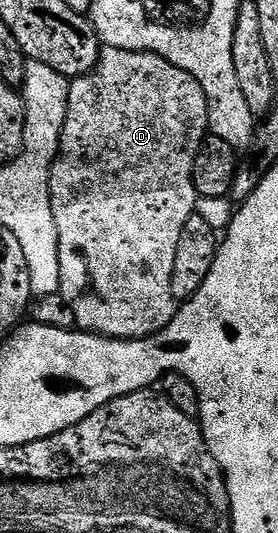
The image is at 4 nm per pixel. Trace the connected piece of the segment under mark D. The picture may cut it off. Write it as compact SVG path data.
M103 46L99 59L92 70L80 78L70 79L69 108L65 116L65 128L61 132L59 155L51 166L49 196L53 208L53 220L57 220L57 244L61 252L61 284L59 293L73 308L73 316L78 329L88 334L101 334L105 338L149 338L160 334L173 320L177 303L173 296L173 259L177 256L177 243L181 240L181 228L185 220L195 213L195 181L193 168L209 134L207 124L207 97L189 72L177 68L169 60L149 52L137 52L125 48Z

